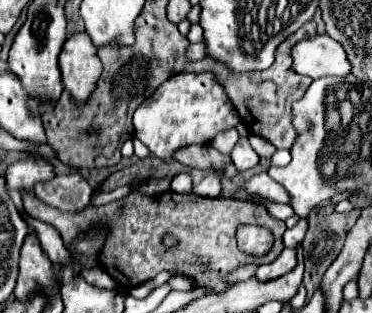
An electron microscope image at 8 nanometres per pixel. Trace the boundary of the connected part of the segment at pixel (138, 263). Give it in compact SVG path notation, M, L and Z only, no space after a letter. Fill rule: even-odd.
M21 192L23 206L29 216L55 226L65 244L75 240L79 232L87 230L91 224L109 226L109 238L99 254L99 262L103 270L123 288L139 286L151 278L155 278L163 270L171 270L175 276L191 274L197 286L209 286L213 292L227 290L223 278L241 264L265 264L275 260L281 250L283 242L281 236L285 232L285 222L275 220L267 214L263 206L249 204L245 200L235 198L203 198L197 194L177 194L177 192L163 192L159 196L145 196L145 194L129 194L123 200L111 202L107 206L87 206L81 212L61 212L45 202L37 200L31 192ZM241 224L255 224L269 228L274 235L271 252L265 256L249 256L237 248L237 226ZM163 234L175 234L179 244L175 248L165 248L161 244Z

